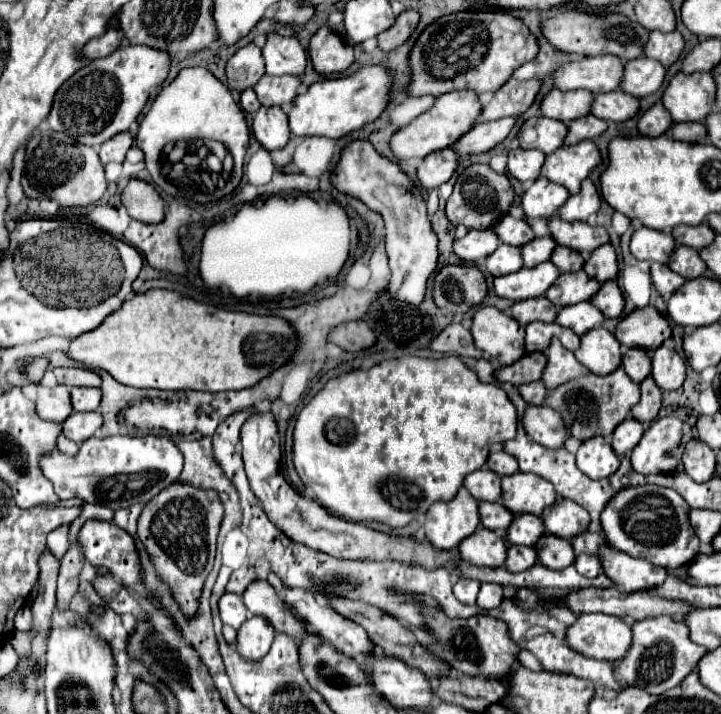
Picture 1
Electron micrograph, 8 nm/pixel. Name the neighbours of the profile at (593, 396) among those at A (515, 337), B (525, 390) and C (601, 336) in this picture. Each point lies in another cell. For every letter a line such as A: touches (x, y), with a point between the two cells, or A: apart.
A: apart
B: touches (545, 398)
C: touches (604, 374)

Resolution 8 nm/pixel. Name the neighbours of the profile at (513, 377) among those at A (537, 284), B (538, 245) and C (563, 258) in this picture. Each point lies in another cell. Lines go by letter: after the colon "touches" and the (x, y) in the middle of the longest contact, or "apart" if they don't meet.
A: apart
B: apart
C: apart

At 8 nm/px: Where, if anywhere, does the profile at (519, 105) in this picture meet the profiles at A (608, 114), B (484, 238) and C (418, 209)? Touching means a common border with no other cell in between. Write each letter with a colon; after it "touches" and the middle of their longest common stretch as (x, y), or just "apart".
A: apart
B: apart
C: apart

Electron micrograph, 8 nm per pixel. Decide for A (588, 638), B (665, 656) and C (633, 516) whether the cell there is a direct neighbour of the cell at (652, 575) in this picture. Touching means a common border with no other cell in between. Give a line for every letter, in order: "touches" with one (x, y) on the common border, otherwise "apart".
A: apart
B: apart
C: touches (634, 556)

